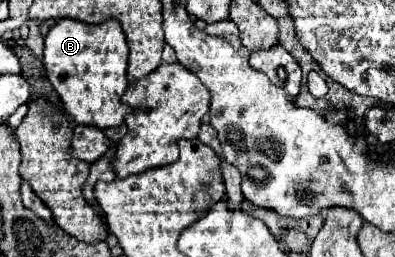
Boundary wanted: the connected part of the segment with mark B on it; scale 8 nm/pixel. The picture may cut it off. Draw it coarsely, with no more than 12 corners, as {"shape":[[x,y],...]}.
{"shape":[[60,19],[46,75],[78,125],[130,111],[128,41],[108,19]]}

